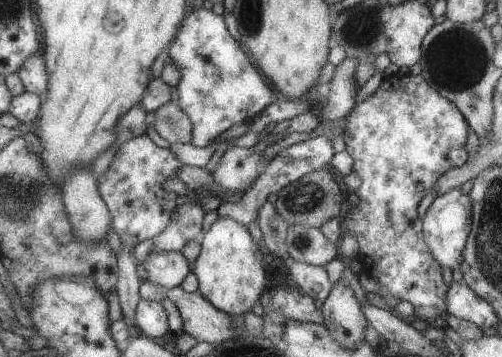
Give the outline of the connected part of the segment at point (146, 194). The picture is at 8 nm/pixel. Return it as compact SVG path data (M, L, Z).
M146 134L121 143L112 156L111 165L103 175L95 175L97 190L105 203L115 231L122 245L133 249L137 243L155 237L169 223L169 215L176 207L177 196L163 189L165 179L174 179L182 163L168 149L161 149Z

